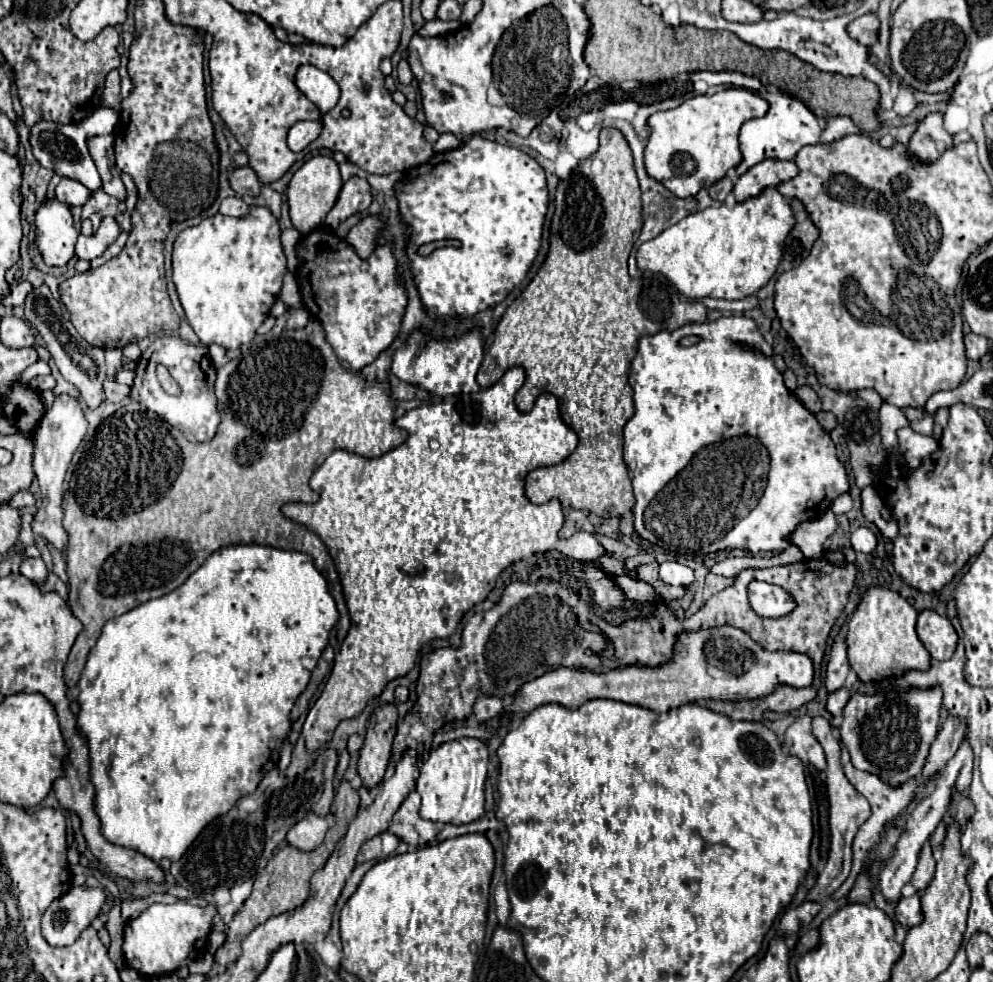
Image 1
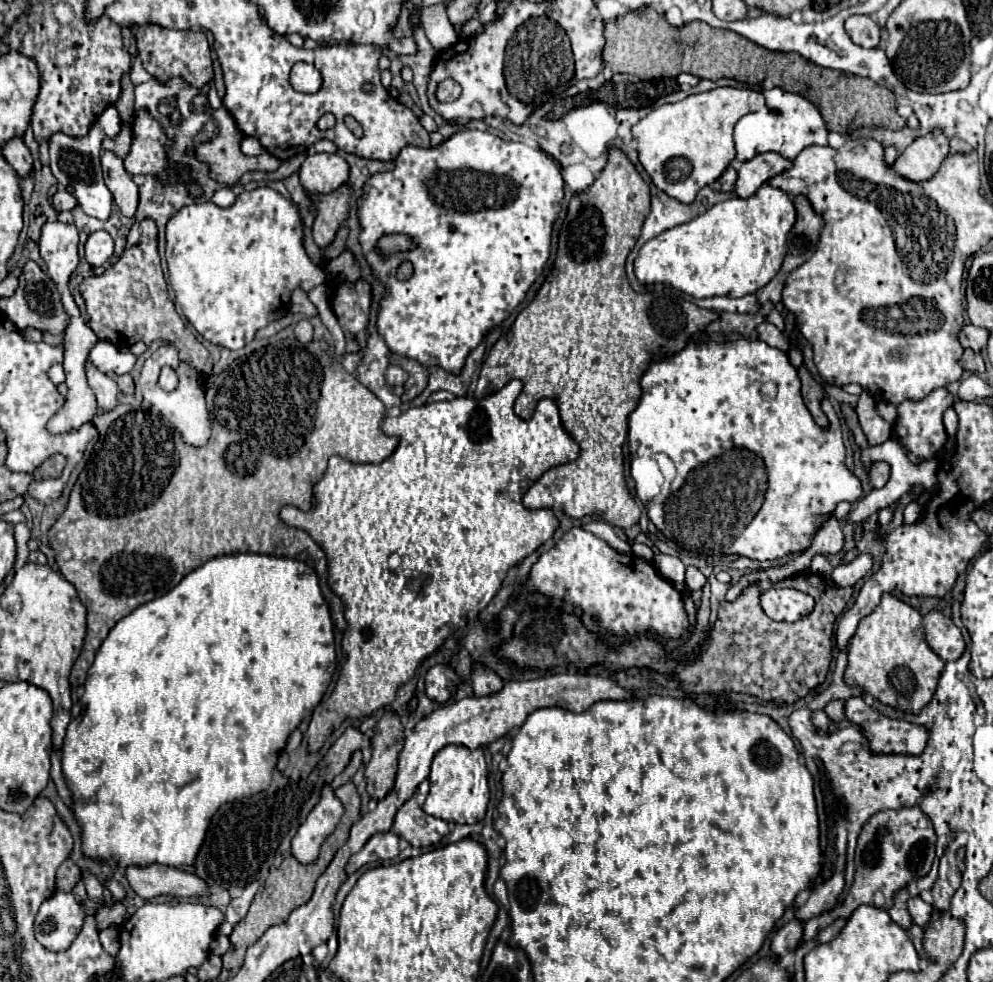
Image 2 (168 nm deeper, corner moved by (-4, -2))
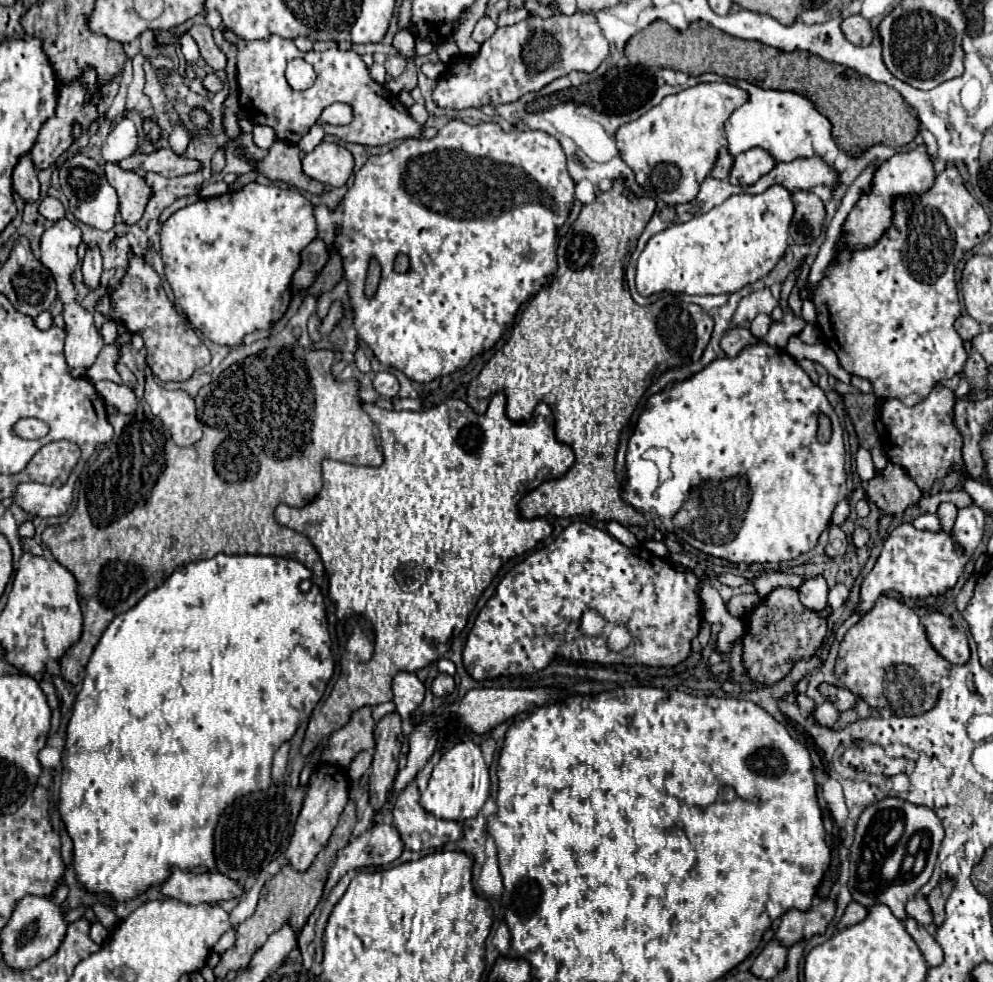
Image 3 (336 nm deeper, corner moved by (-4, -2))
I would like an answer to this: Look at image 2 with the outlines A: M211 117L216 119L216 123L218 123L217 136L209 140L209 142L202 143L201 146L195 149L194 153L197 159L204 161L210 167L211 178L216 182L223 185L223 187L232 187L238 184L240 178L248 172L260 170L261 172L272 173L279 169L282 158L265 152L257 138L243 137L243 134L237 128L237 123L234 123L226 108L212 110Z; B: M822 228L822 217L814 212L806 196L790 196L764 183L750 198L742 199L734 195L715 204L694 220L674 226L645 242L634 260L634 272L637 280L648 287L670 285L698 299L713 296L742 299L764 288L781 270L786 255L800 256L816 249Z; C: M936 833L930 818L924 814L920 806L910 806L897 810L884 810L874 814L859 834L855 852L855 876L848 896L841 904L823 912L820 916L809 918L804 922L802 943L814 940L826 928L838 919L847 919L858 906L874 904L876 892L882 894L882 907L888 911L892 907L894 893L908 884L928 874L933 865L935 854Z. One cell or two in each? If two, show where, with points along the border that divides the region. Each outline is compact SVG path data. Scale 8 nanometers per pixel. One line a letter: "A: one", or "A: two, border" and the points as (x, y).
A: two, border (243, 137), (239, 145), (239, 149), (243, 153), (252, 156), (264, 152)
B: two, border (792, 196), (795, 220), (786, 236), (787, 254)
C: one

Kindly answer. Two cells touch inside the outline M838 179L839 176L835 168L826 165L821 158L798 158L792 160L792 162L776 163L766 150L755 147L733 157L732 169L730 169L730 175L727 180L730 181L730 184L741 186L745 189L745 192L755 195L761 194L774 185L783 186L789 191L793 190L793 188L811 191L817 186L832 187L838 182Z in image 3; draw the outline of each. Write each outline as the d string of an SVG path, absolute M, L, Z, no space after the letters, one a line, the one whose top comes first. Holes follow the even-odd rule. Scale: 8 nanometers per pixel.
M760 147L750 148L733 157L732 169L727 179L730 184L741 186L744 189L754 184L764 174L768 174L776 165L772 156Z
M798 158L792 162L776 163L768 174L746 187L745 192L761 194L774 185L783 186L789 191L793 188L811 191L817 186L832 187L838 179L835 168L826 165L821 158Z

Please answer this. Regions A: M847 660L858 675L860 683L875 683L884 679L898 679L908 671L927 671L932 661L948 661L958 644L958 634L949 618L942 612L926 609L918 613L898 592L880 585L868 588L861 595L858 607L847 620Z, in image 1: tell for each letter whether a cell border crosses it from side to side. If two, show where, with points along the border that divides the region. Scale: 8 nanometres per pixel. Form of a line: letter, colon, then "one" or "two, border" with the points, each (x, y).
A: two, border (919, 613), (915, 623), (916, 635), (932, 660)

